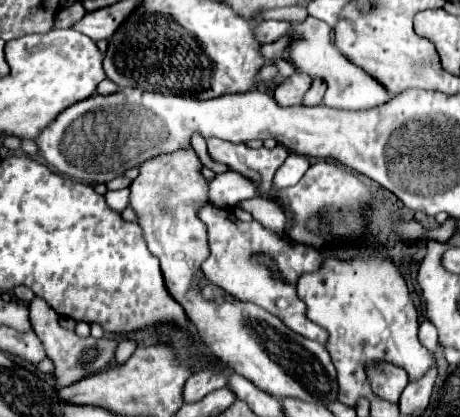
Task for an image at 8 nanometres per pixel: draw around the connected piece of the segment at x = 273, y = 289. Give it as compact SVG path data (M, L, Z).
M206 202L198 210L198 216L208 226L210 244L210 256L206 262L202 262L204 276L212 284L220 286L226 294L242 302L252 302L278 316L286 326L292 326L290 330L294 330L296 334L326 344L328 332L308 320L306 304L298 298L296 292L298 278L306 272L316 272L322 266L322 256L318 254L318 250L304 244L292 244L288 238L264 228L258 220L240 222L234 216L232 208L228 208L226 212L226 208L218 208Z

